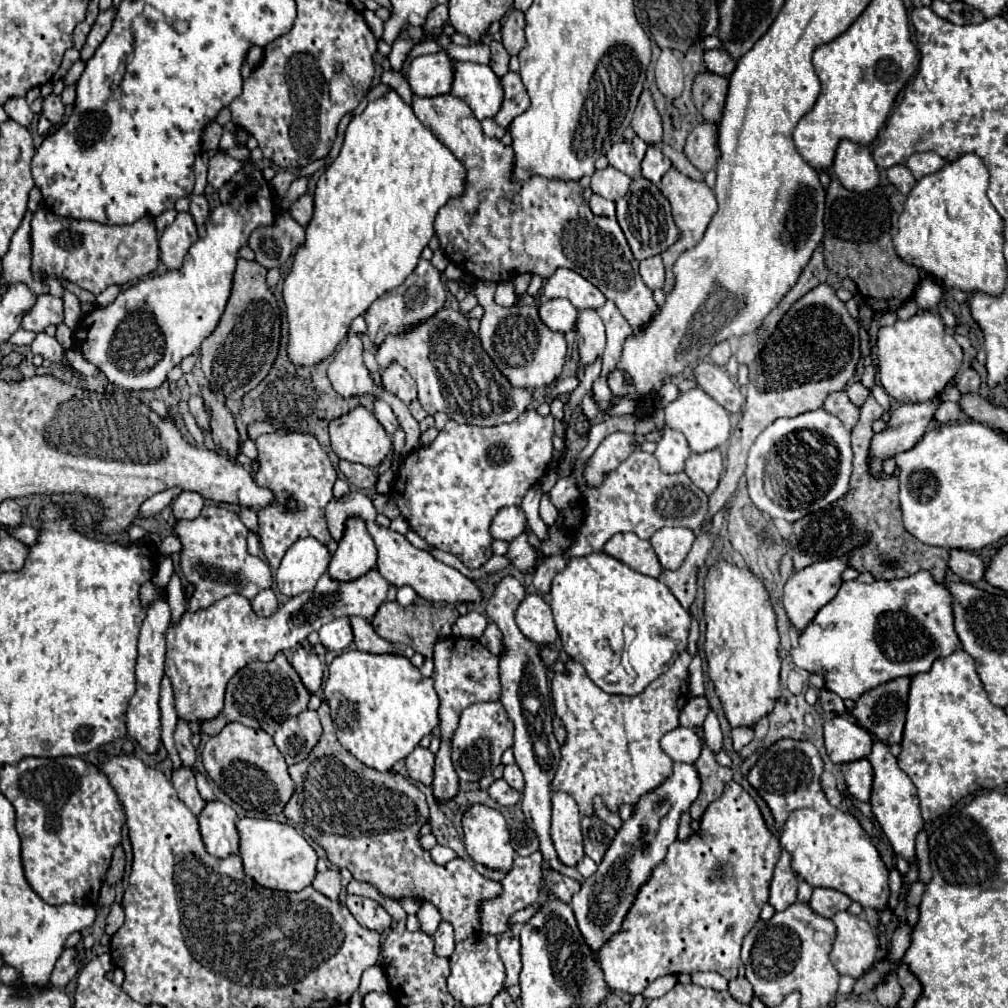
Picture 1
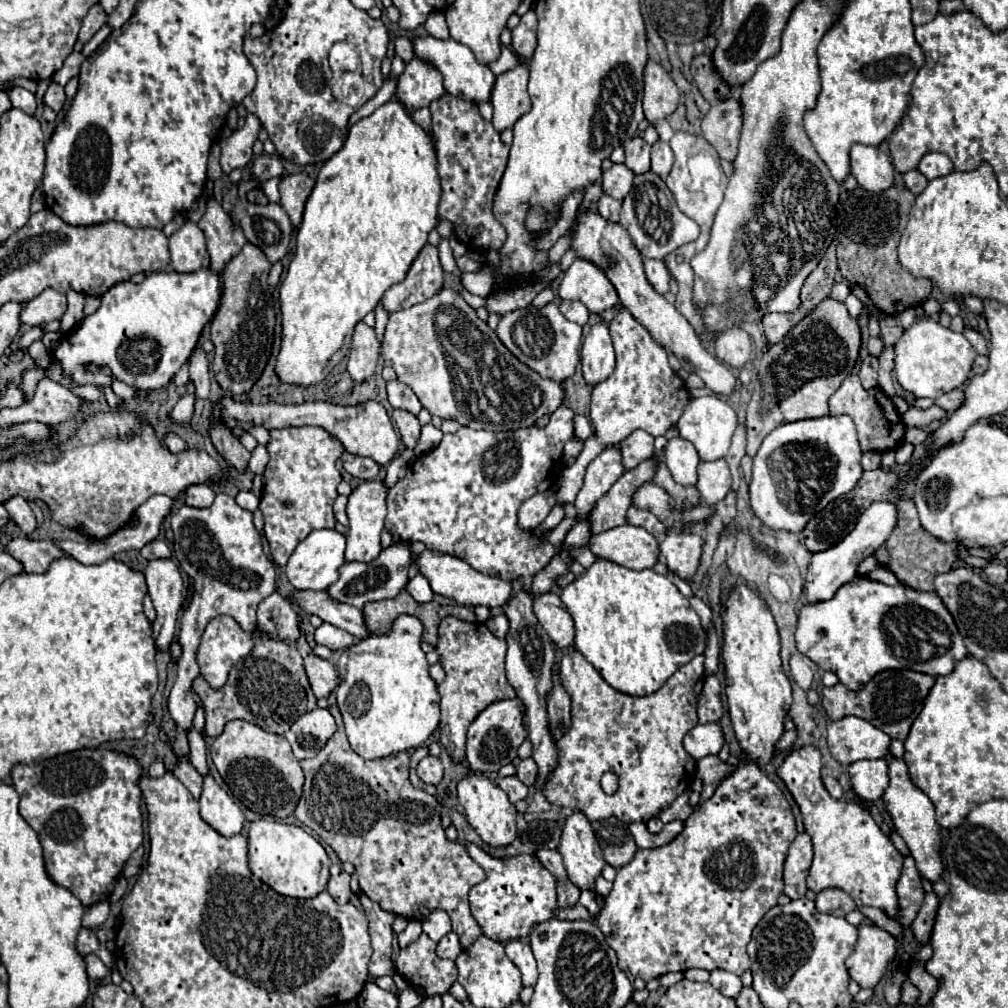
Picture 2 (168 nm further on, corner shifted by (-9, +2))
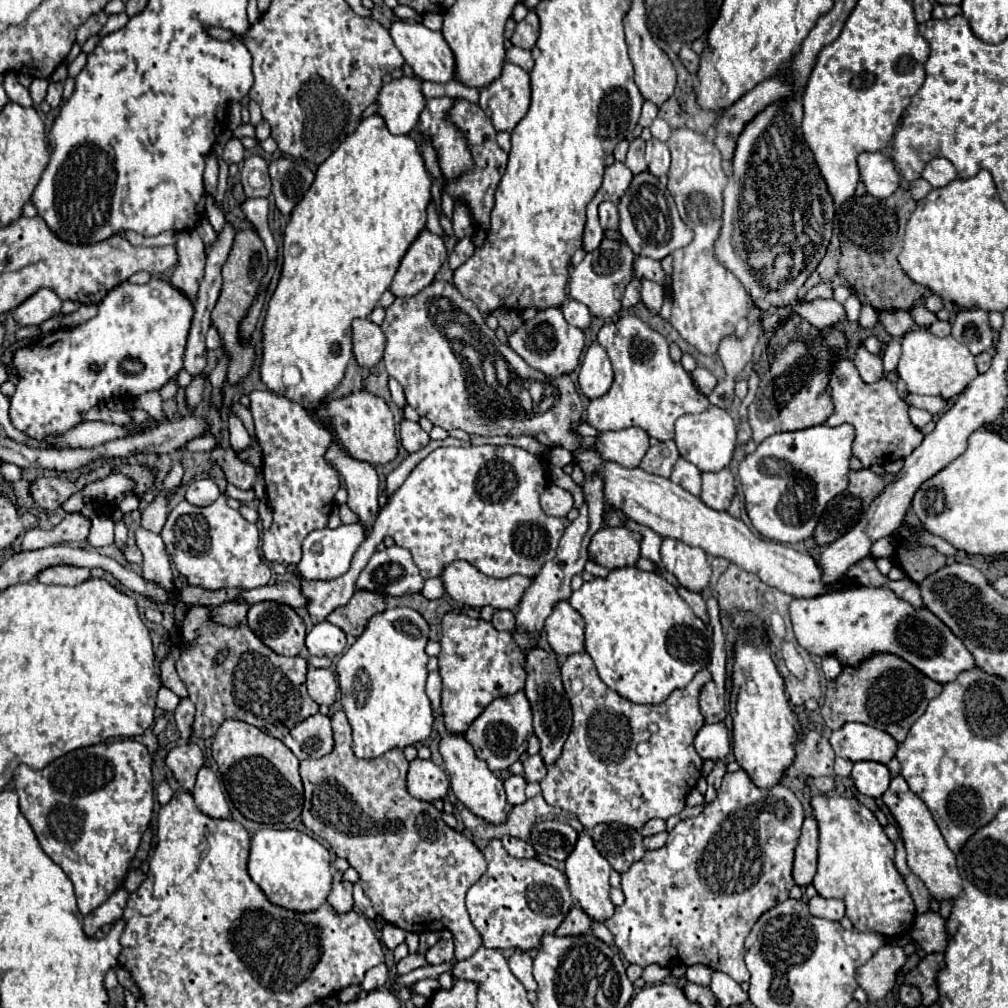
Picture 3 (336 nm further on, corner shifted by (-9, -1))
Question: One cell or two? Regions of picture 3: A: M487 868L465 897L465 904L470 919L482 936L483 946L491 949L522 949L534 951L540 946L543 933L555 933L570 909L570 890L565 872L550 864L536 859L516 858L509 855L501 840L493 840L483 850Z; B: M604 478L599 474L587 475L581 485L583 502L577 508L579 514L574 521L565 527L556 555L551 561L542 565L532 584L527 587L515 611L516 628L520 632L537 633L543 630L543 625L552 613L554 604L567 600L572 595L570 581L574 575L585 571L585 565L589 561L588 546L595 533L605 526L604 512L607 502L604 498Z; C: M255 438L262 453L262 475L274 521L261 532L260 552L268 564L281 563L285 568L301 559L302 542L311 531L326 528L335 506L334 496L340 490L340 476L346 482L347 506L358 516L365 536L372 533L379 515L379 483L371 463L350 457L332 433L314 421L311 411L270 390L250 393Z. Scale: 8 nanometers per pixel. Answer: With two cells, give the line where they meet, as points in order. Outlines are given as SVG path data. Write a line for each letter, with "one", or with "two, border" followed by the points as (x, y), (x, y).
A: one
B: one
C: two, border (334, 439), (324, 453), (324, 459), (339, 474)

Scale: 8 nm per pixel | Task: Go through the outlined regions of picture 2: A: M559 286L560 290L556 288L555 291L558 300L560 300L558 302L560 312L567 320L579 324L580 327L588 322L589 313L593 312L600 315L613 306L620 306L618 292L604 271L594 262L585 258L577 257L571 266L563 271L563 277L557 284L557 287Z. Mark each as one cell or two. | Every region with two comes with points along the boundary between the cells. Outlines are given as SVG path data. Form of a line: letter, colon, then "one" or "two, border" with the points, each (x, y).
A: two, border (560, 301), (563, 299), (578, 300), (589, 312)

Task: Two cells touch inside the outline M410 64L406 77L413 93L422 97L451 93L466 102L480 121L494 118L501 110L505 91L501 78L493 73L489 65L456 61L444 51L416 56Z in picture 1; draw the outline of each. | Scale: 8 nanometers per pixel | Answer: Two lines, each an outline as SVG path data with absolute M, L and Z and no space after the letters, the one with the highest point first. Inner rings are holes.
M444 51L416 56L406 72L411 91L422 97L450 93L455 61Z
M455 61L455 78L450 93L466 102L468 108L471 108L477 120L480 121L494 118L497 112L501 110L503 99L505 99L501 78L493 73L489 65L474 62Z

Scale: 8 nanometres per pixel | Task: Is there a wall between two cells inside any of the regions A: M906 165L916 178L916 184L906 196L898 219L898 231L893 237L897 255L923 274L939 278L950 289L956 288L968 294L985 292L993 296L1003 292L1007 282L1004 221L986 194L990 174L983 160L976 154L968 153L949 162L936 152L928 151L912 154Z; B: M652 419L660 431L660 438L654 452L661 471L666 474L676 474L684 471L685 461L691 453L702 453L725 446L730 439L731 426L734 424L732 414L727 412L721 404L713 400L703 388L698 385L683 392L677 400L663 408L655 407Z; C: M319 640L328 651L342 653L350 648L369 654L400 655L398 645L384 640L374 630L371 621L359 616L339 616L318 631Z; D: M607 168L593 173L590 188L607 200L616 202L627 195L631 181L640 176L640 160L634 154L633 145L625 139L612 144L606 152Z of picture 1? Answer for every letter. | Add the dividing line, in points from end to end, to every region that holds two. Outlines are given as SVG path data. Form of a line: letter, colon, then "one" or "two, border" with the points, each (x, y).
A: two, border (946, 161), (941, 168), (922, 175), (916, 180)
B: two, border (664, 409), (666, 423), (683, 434), (692, 452)
C: two, border (350, 616), (352, 632), (353, 647)
D: two, border (610, 166), (623, 171), (631, 179)

